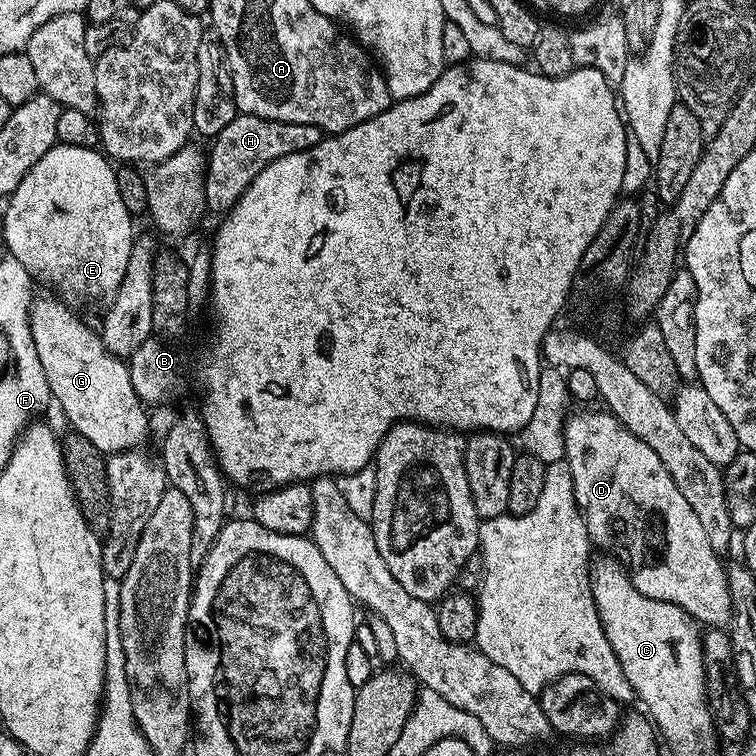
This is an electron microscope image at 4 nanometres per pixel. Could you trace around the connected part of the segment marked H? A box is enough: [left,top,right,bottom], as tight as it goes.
[205,114,322,213]

